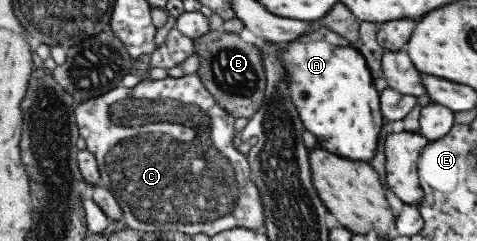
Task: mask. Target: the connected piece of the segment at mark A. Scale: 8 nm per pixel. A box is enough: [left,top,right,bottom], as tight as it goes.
[284,22,384,162]

